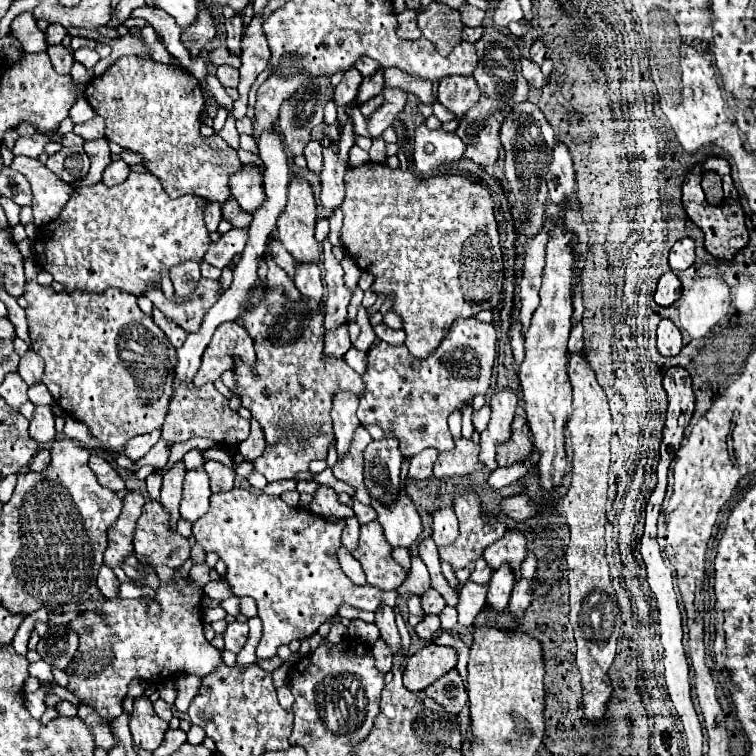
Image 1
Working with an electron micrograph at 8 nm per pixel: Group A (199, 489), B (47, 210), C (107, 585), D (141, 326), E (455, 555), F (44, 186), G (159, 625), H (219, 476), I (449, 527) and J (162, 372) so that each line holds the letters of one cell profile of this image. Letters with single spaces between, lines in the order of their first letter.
A
B F
C
D J
E
G
H
I

